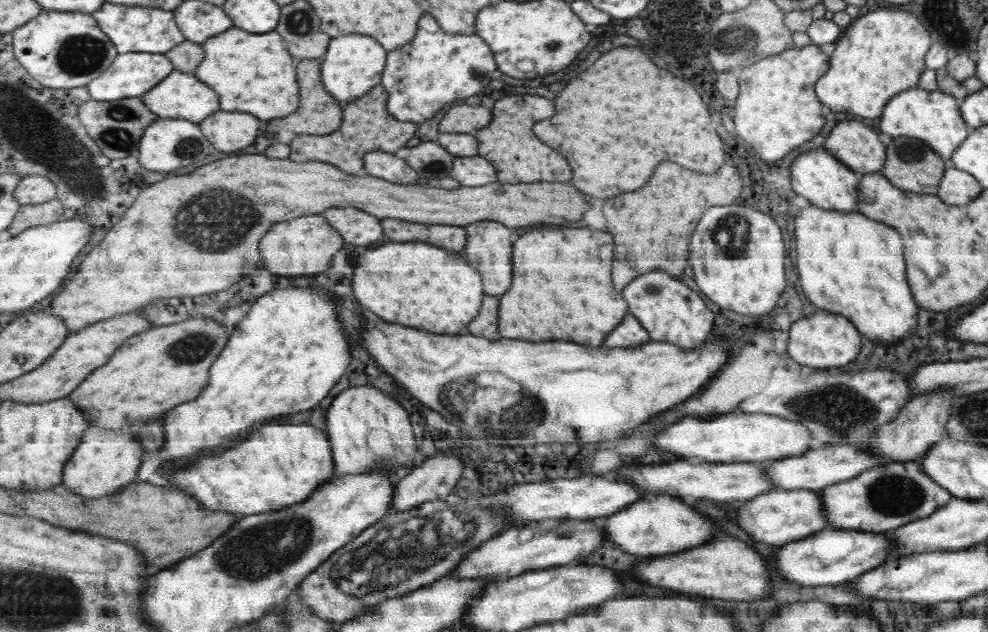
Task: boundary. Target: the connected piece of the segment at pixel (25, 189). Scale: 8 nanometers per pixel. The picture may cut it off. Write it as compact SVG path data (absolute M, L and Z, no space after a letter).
M33 174L20 181L15 195L23 206L44 204L58 197L58 186L50 178Z

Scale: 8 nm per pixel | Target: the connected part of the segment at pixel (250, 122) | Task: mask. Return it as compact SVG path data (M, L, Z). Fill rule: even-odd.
M217 112L201 123L204 134L222 152L250 146L258 134L260 120L248 112Z

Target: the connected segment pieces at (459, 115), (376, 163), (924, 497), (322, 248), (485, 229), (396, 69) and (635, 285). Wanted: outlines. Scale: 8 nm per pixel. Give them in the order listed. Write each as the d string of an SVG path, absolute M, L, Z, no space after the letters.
M460 106L451 107L440 120L438 130L440 133L450 132L476 134L480 129L486 128L492 120L492 114L488 108L482 106Z
M380 150L365 155L364 169L368 175L392 181L394 184L414 185L421 179L406 160L396 158L394 153L386 154Z
M922 458L911 461L896 461L869 468L842 484L832 484L820 490L823 511L828 527L852 529L864 532L889 533L905 524L926 518L932 510L948 504L953 496L948 490L940 488L929 477L921 465Z
M321 214L301 216L272 227L272 232L264 236L264 246L260 244L260 248L264 248L264 252L260 252L260 267L282 276L303 277L320 274L331 267L336 253L342 248L342 236Z
M484 222L469 224L466 227L467 231L467 244L468 248L462 252L466 252L466 260L468 264L480 272L482 276L482 282L484 282L484 294L488 296L500 296L504 294L508 288L510 288L510 280L512 280L512 264L510 264L510 258L512 258L512 242L510 242L510 236L512 236L512 228L506 228L504 224L499 222Z
M424 14L424 20L420 20L420 36L416 36L408 48L397 48L387 54L381 85L389 94L388 112L396 120L424 122L432 118L444 104L482 92L492 80L490 72L494 70L496 64L492 50L480 36L446 34L430 14Z
M642 272L628 288L624 288L622 296L632 304L632 316L647 329L651 341L669 342L678 348L692 350L703 346L712 332L714 314L706 308L704 300L667 272Z

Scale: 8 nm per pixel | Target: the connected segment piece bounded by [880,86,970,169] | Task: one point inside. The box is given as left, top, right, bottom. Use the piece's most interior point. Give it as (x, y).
(932, 116)

